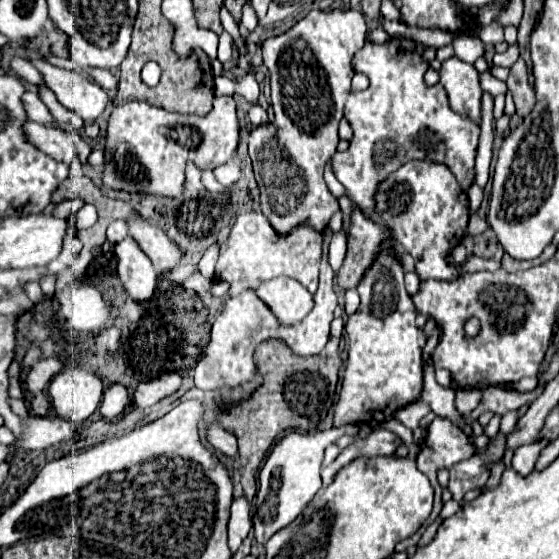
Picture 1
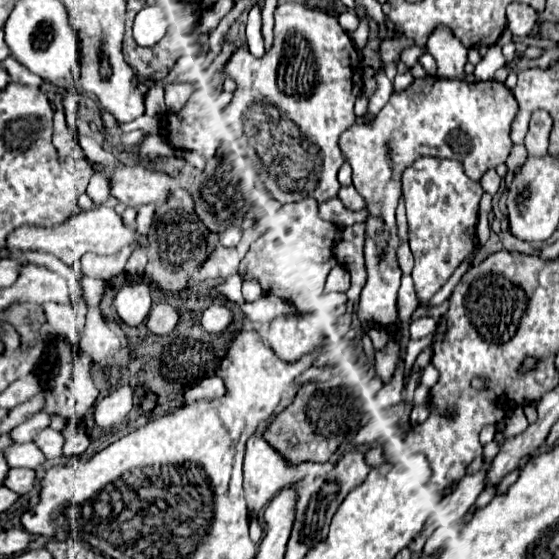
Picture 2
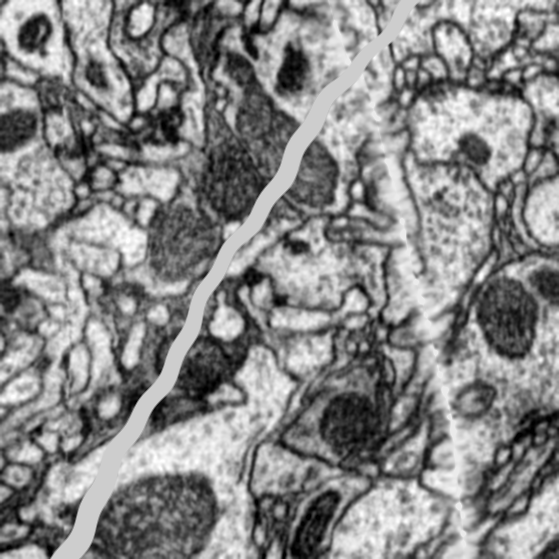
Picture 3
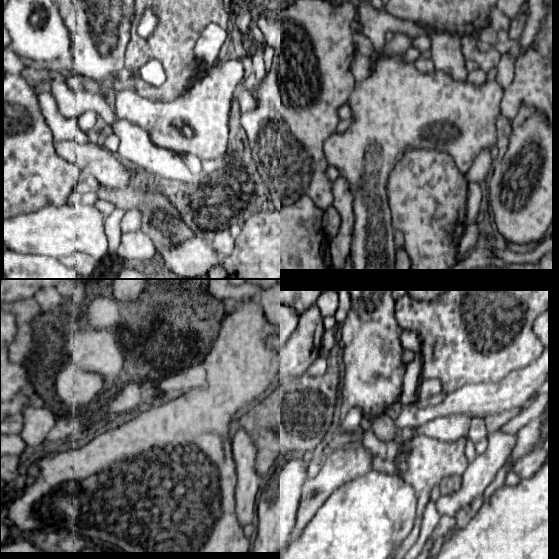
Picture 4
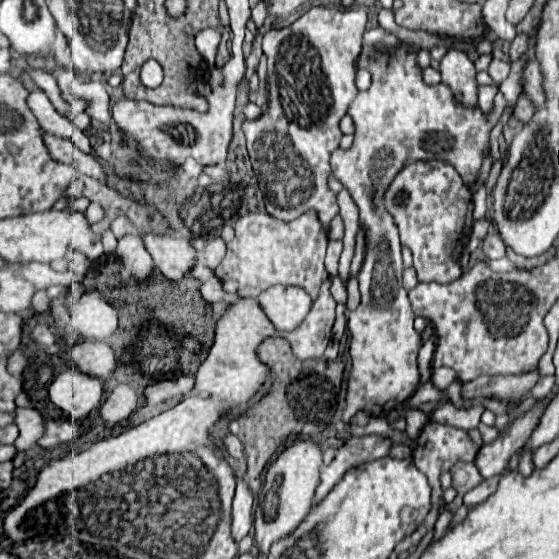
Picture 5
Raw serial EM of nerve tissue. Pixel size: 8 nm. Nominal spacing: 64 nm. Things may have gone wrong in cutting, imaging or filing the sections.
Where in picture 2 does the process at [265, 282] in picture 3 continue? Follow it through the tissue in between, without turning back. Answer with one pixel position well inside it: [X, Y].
[251, 290]

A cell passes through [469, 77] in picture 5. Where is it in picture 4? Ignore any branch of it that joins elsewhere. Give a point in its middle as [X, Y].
[446, 47]

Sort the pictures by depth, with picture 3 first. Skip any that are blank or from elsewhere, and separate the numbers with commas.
3, 2, 4, 5, 1

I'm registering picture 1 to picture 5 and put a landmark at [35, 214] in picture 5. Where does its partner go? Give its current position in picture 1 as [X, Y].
[35, 214]

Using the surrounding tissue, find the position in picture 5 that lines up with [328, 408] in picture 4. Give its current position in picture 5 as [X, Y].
[339, 397]

